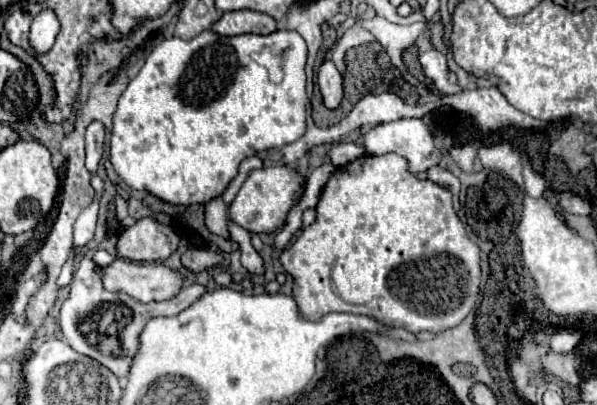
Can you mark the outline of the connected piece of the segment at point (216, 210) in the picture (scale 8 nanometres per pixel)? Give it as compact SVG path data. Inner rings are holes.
M216 197L216 199L208 201L206 203L206 217L204 217L206 227L216 235L230 237L228 229L226 229L226 221L228 221L228 215L226 215L226 205L224 205L222 197Z

